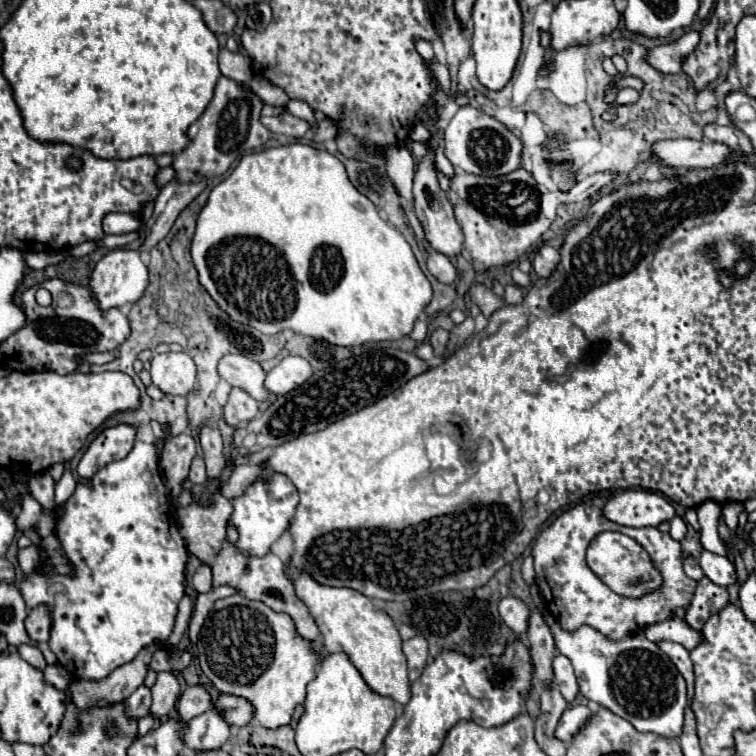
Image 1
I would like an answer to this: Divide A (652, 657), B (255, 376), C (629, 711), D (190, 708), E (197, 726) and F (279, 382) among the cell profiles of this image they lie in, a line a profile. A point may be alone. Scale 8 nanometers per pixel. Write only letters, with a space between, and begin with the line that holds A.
A C
B
D
E
F

